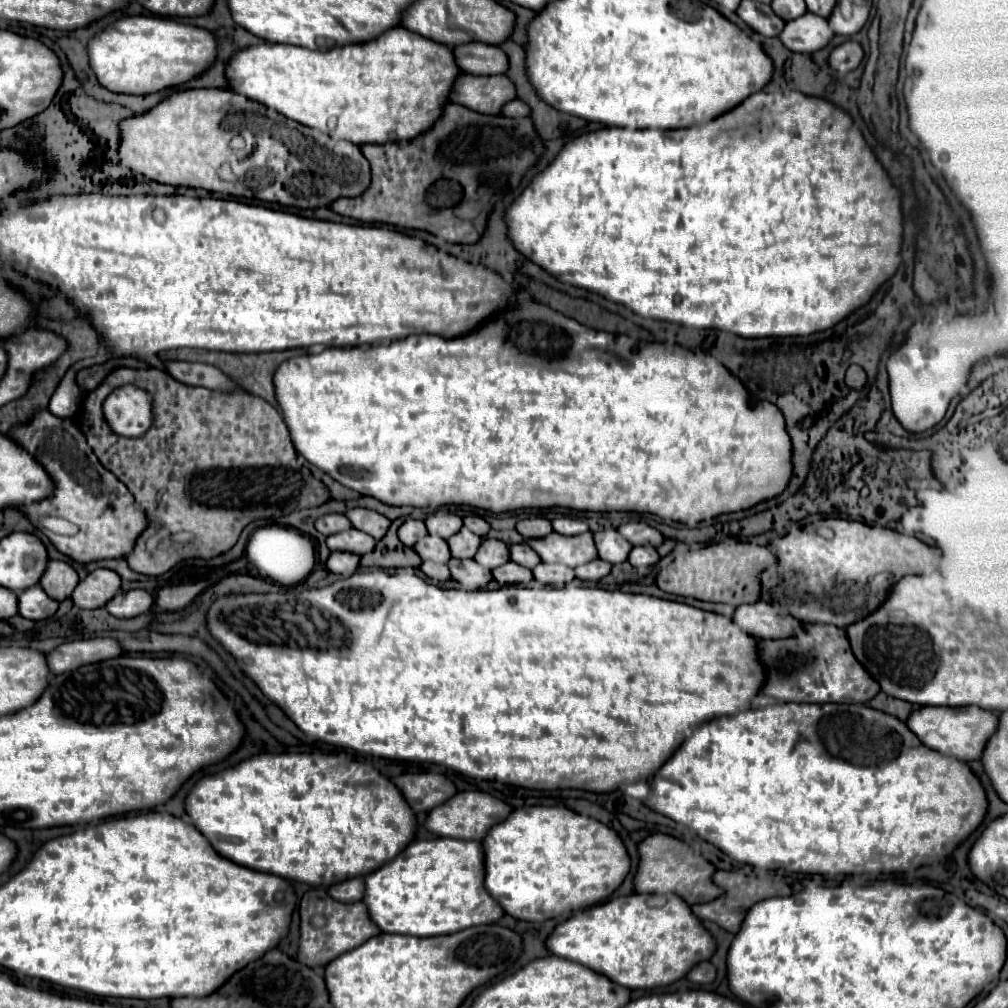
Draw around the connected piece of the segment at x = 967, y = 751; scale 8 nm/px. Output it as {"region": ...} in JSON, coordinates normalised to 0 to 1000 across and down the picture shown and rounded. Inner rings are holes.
{"region":[[[915,701],[903,709],[901,721],[923,743],[950,751],[952,755],[970,755],[976,745],[976,735],[988,727],[988,711],[992,711],[992,707],[972,701]]]}

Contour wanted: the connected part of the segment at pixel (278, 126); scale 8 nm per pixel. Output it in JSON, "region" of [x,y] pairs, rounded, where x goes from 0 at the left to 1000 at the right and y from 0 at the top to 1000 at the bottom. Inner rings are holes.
{"region":[[[188,88],[188,90],[181,90],[181,92],[173,92],[169,94],[165,100],[161,100],[159,104],[155,104],[151,110],[139,114],[139,116],[131,116],[119,122],[119,134],[121,134],[121,144],[119,144],[119,158],[123,164],[127,164],[129,168],[133,168],[135,172],[157,180],[157,182],[165,182],[165,184],[173,184],[173,186],[190,186],[190,188],[202,188],[206,191],[216,191],[216,193],[224,193],[224,195],[242,195],[242,197],[260,197],[260,199],[268,199],[268,201],[278,201],[284,205],[296,205],[296,207],[306,207],[312,203],[313,205],[327,205],[333,197],[339,195],[355,195],[359,193],[365,186],[367,186],[367,162],[365,158],[359,154],[357,146],[345,140],[331,140],[329,136],[312,130],[308,126],[296,124],[284,116],[278,116],[278,112],[270,110],[270,108],[262,108],[262,104],[258,104],[256,100],[246,100],[244,96],[238,96],[238,92],[230,92],[228,88]],[[232,134],[240,134],[242,138],[242,146],[240,148],[230,148],[230,138]],[[226,164],[226,178],[222,178],[218,174],[218,168]]]}

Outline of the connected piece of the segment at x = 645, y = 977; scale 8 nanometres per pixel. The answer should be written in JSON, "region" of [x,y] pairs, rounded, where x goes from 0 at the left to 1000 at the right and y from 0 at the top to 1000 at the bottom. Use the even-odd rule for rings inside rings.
{"region":[[[623,888],[571,904],[550,922],[544,941],[623,981],[649,981],[681,969],[688,957],[702,953],[710,943],[710,932],[677,890],[663,888],[659,898],[645,900],[643,888]]]}

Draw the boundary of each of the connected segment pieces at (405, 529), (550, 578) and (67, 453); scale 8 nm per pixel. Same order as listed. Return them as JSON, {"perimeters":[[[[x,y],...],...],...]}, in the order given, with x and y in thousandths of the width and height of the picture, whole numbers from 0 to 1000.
{"perimeters":[[[[403,515],[403,517],[399,519],[399,523],[395,525],[397,537],[399,537],[401,541],[405,541],[405,543],[411,543],[413,537],[415,537],[417,533],[421,533],[423,529],[425,529],[425,527],[423,527],[421,517],[415,517],[415,515]]],[[[536,559],[528,564],[530,574],[540,578],[540,580],[552,580],[558,582],[562,578],[565,578],[569,572],[569,564],[562,563],[562,561],[550,561],[550,559]]],[[[40,408],[30,420],[16,422],[10,434],[28,449],[32,449],[58,481],[52,493],[26,503],[32,519],[38,521],[40,513],[52,511],[67,515],[79,523],[77,531],[62,533],[38,521],[38,525],[58,543],[60,549],[67,551],[77,559],[89,559],[99,555],[123,555],[127,549],[131,549],[135,533],[139,533],[139,529],[147,523],[147,513],[133,497],[127,483],[119,479],[107,465],[101,463],[101,459],[85,439],[85,434],[71,416],[60,416],[54,414],[50,408]]]]}

